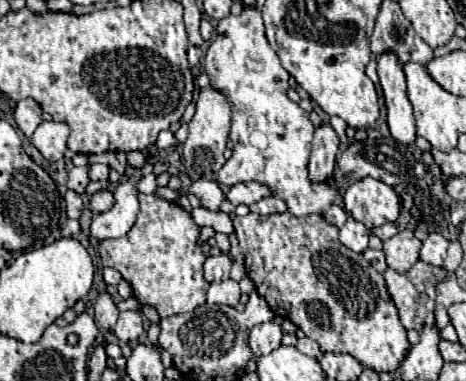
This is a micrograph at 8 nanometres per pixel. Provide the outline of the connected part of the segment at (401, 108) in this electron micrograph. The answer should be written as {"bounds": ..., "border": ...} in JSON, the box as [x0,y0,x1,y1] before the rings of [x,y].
{"bounds":[375,51,415,145],"border":[[[385,51],[375,57],[377,73],[385,93],[387,105],[387,125],[395,141],[409,145],[415,141],[415,119],[413,109],[409,107],[409,99],[405,95],[405,73],[393,51]]]}

